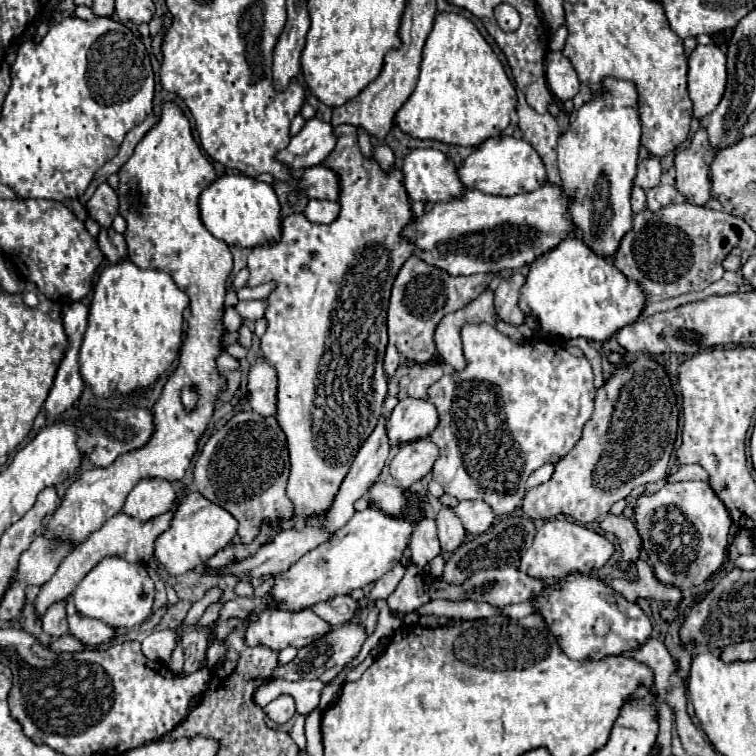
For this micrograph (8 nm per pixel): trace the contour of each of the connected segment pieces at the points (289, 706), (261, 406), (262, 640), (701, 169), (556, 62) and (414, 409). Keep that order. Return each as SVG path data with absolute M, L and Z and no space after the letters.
M280 695L278 699L274 699L272 703L268 703L264 707L264 713L276 723L276 725L284 725L292 719L294 715L294 699L290 695Z
M258 359L248 373L248 401L256 413L264 417L276 415L278 375L266 359Z
M262 609L262 611L254 611L256 619L248 623L246 633L244 633L244 641L246 645L254 647L254 645L266 645L268 649L274 651L282 651L288 645L302 649L306 647L310 641L320 639L322 635L326 635L330 631L330 625L326 621L322 621L318 615L314 615L310 609L302 609L302 611L286 611L286 609Z
M698 129L692 141L676 151L674 167L676 167L676 189L686 197L692 205L704 205L710 197L708 189L708 169L706 169L706 147L708 137L704 129Z
M552 51L548 55L546 81L548 81L552 95L556 95L560 101L574 99L574 95L580 91L578 75L576 75L572 63L560 51Z
M400 399L390 413L388 437L392 443L408 443L428 437L438 425L438 411L426 399Z

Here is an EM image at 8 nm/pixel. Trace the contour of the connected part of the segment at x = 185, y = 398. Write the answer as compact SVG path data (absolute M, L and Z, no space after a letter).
M186 387L186 389L182 389L182 393L180 393L180 401L182 401L182 405L184 405L186 411L192 411L192 409L196 409L196 405L198 405L198 395L196 395L196 391L194 391L192 387Z

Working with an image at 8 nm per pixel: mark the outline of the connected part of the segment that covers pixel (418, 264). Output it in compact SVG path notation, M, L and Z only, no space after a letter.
M410 257L398 271L394 287L392 287L392 297L388 305L388 321L386 321L390 343L396 345L396 349L406 359L412 359L416 363L428 363L436 353L432 335L438 321L446 313L452 313L464 307L466 303L470 303L474 297L478 297L482 293L482 285L488 287L490 279L492 279L490 273L470 275L470 277L452 277L442 269L426 265L418 257Z

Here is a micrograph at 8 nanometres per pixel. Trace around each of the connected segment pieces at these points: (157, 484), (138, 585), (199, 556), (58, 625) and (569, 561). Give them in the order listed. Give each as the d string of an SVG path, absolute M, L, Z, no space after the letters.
M142 479L128 495L124 503L124 513L148 521L152 517L158 517L160 513L168 511L176 499L176 491L170 481L166 479Z
M122 557L102 559L72 593L78 613L102 619L114 627L134 627L142 623L154 605L154 581L150 579L144 563L130 563Z
M192 491L176 507L170 529L156 539L154 555L170 575L180 575L204 565L206 557L212 557L214 553L218 553L218 549L230 545L230 541L236 535L236 529L238 529L238 521L226 509L208 501L198 491Z
M58 601L48 607L48 611L42 617L42 627L50 635L66 635L68 625L66 625L66 601Z
M556 517L556 519L544 521L544 525L534 537L532 547L520 559L518 569L528 573L530 577L538 577L544 581L552 581L552 579L558 581L558 577L566 577L566 573L574 573L574 571L578 573L598 571L606 565L606 561L610 561L612 555L614 555L614 545L606 537L590 529L584 529L574 521Z

